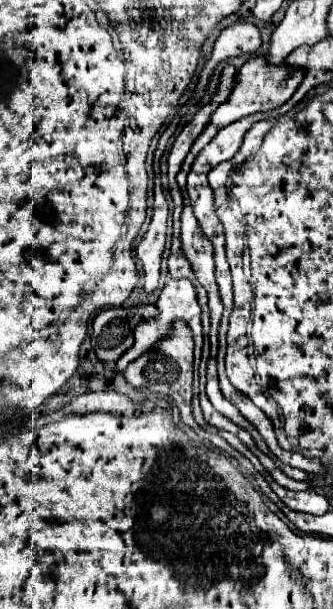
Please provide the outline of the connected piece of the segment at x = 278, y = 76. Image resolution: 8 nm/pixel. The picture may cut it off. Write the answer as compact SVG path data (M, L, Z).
M255 56L255 58L249 58L239 70L237 70L237 82L235 82L235 88L229 96L229 100L221 106L217 106L217 110L213 112L211 116L211 124L209 128L205 128L205 132L195 140L195 144L191 146L187 158L195 158L203 146L207 146L215 134L225 128L227 124L233 124L249 114L255 114L255 112L267 112L267 110L275 110L279 108L281 104L285 104L297 90L297 86L301 84L305 72L303 68L293 68L293 66L287 66L287 64L281 64L281 66L271 66L267 62L265 56Z

